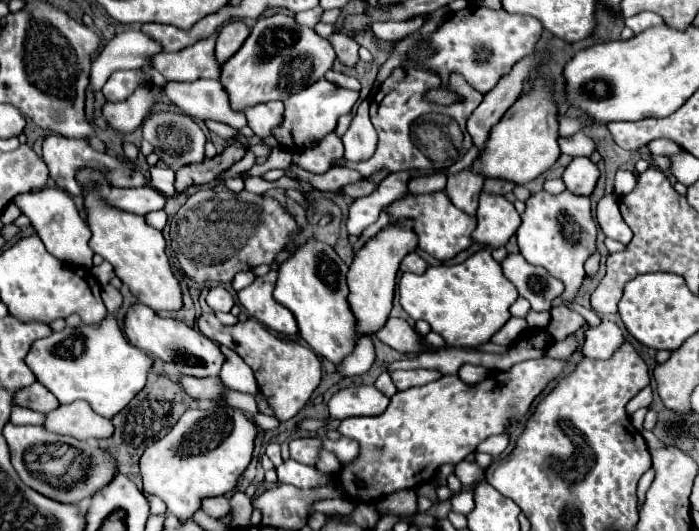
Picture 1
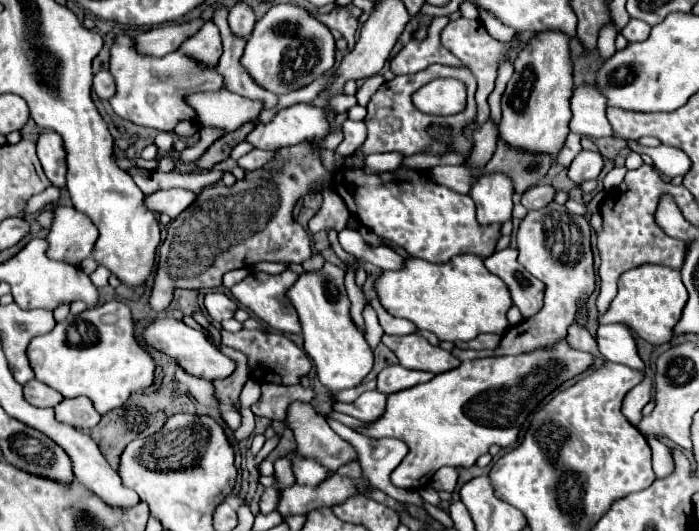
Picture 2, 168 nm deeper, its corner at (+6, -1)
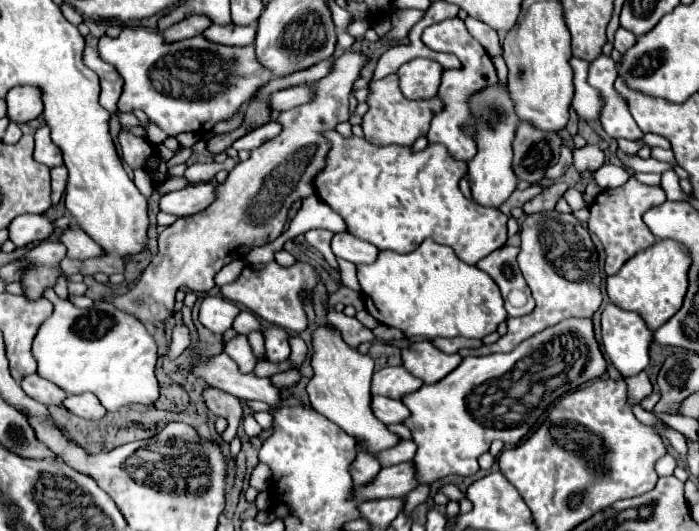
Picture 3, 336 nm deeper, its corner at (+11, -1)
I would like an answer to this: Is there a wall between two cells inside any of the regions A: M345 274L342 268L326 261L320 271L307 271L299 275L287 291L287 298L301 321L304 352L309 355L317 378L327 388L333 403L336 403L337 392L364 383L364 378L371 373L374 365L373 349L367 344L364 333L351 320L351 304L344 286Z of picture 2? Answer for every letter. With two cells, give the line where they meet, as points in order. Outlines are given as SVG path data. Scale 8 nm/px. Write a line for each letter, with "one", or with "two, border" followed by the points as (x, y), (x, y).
A: one

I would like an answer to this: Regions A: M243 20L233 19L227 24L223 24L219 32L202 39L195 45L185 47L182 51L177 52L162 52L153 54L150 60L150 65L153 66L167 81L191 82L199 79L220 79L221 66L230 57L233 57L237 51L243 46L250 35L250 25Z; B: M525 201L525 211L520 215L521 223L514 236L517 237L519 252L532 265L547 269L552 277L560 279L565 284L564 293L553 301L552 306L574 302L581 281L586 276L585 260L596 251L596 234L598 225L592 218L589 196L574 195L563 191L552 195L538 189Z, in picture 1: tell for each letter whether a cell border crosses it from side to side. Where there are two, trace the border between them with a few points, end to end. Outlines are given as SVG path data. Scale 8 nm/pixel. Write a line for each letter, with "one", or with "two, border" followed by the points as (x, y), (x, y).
A: two, border (218, 32), (214, 46), (214, 58), (219, 66)
B: one

